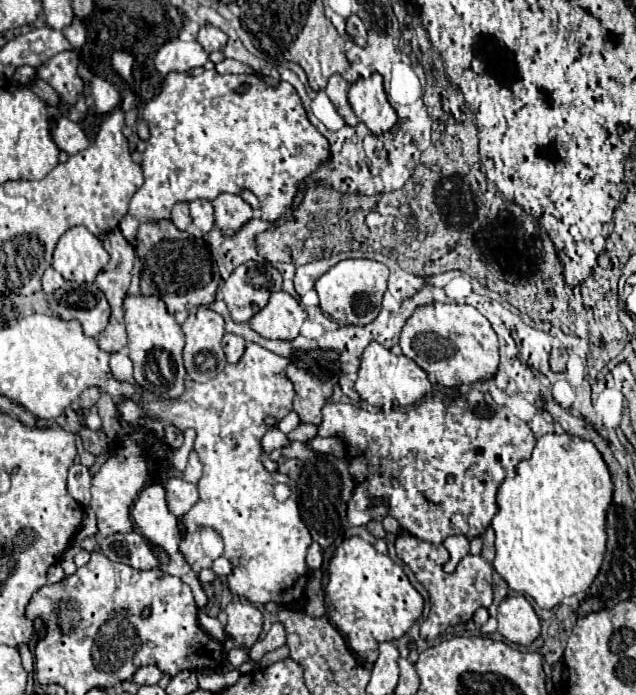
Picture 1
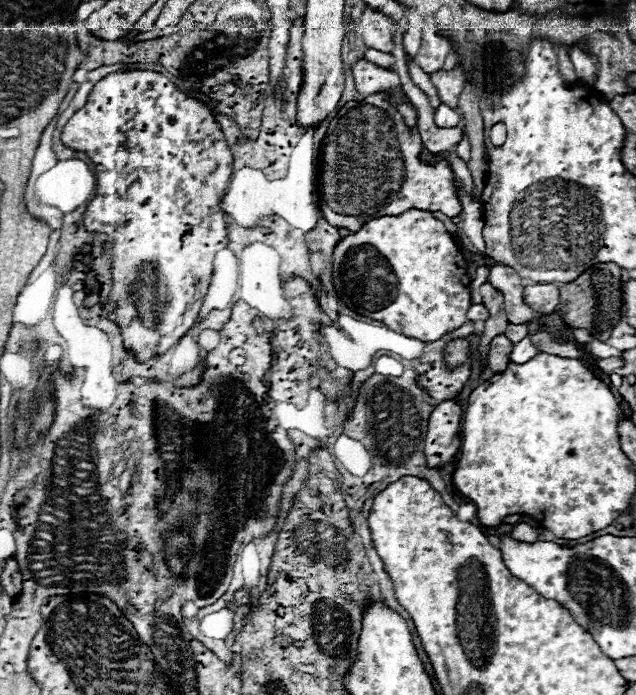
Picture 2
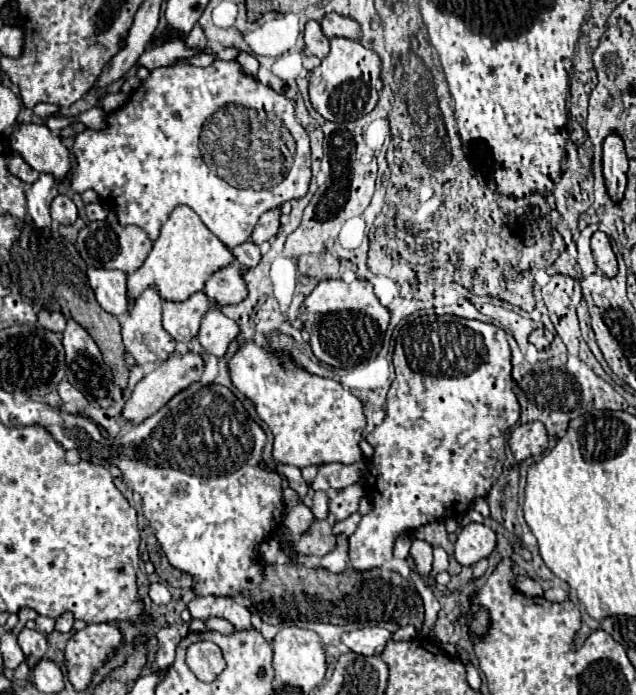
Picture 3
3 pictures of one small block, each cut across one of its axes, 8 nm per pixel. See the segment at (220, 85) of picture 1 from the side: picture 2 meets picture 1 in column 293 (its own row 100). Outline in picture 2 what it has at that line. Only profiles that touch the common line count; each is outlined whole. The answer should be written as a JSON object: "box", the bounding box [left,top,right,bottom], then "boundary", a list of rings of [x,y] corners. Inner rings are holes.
{"box":[62,70,234,364],"boundary":[[[126,70],[126,72],[112,72],[104,76],[88,94],[88,100],[84,108],[80,108],[64,126],[62,144],[72,148],[74,152],[84,152],[96,172],[96,196],[90,200],[86,206],[86,212],[82,214],[82,228],[90,234],[102,234],[102,242],[110,246],[110,264],[112,264],[112,290],[108,300],[104,302],[104,316],[110,322],[116,322],[122,332],[122,342],[124,348],[130,350],[136,358],[136,362],[146,364],[152,356],[164,354],[172,344],[176,344],[200,318],[202,302],[208,294],[208,288],[212,284],[212,274],[214,274],[214,256],[218,250],[222,250],[228,244],[228,232],[226,232],[226,222],[224,222],[224,210],[222,210],[222,198],[226,192],[228,178],[232,174],[232,164],[234,156],[226,144],[226,138],[222,134],[220,124],[216,122],[216,116],[212,114],[210,106],[198,98],[186,96],[172,84],[162,72],[154,70]]]}

